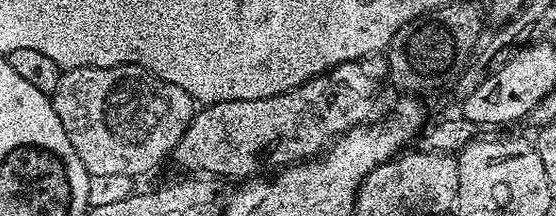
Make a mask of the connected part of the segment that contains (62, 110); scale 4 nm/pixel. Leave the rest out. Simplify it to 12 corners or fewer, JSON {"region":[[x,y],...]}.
{"region":[[131,63],[63,70],[52,102],[92,177],[142,175],[196,112]]}

